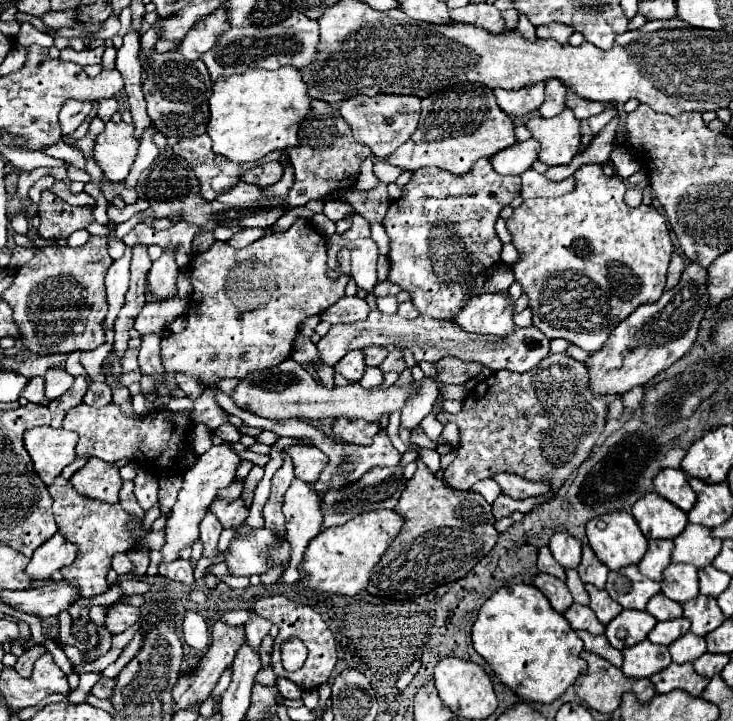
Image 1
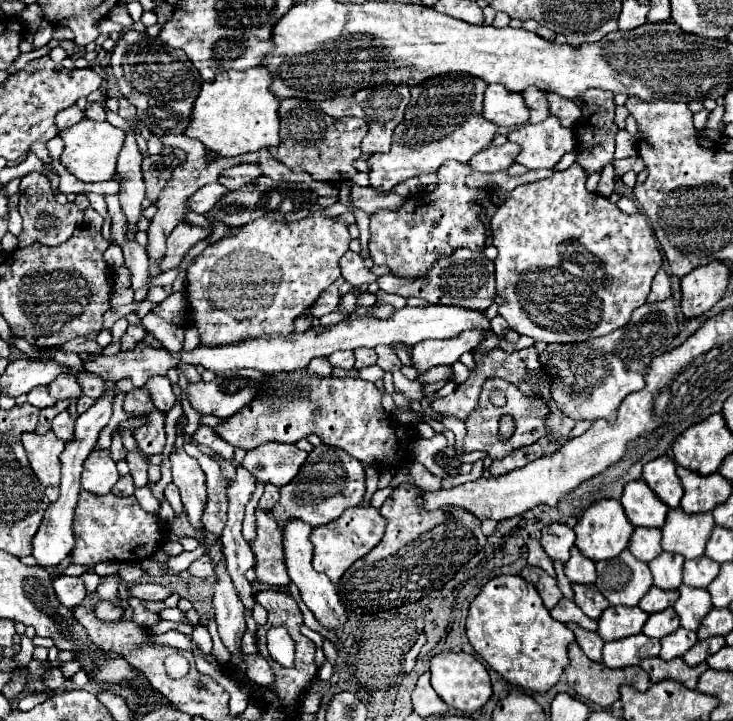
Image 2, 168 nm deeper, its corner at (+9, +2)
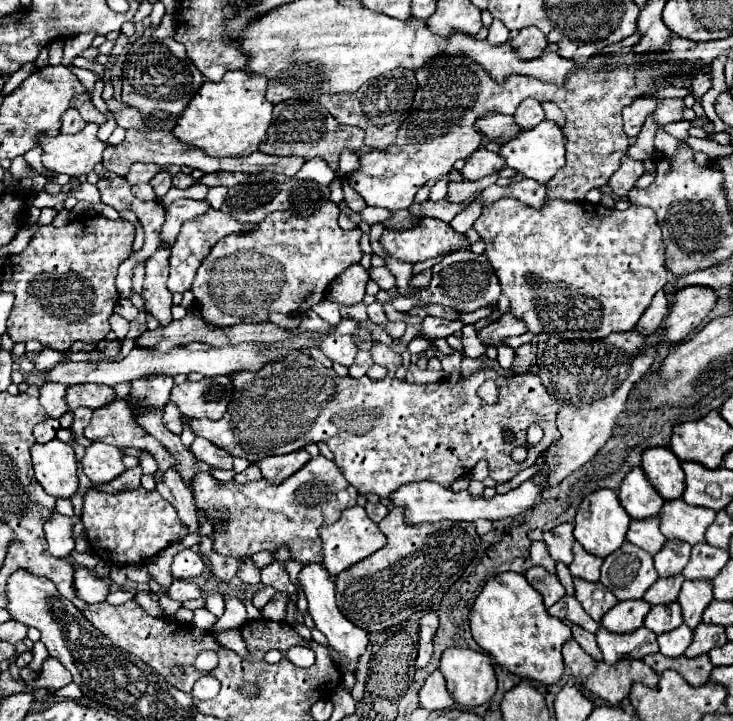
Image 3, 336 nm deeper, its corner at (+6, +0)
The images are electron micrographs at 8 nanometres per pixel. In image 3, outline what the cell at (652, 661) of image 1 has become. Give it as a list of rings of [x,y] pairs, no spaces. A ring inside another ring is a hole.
[[[605,628],[597,630],[597,644],[603,652],[603,660],[607,664],[617,664],[623,658],[643,658],[647,654],[657,652],[657,636],[643,628],[637,628],[637,632],[629,634],[613,634]]]

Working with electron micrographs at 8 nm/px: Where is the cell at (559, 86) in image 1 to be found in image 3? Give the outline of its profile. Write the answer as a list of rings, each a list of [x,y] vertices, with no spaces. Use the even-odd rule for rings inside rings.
[[[533,98],[523,100],[523,102],[519,104],[519,108],[515,110],[513,116],[515,116],[517,124],[519,124],[523,130],[535,128],[537,124],[541,124],[541,122],[545,120],[545,112],[543,112],[541,104],[539,104],[537,100],[533,100]]]

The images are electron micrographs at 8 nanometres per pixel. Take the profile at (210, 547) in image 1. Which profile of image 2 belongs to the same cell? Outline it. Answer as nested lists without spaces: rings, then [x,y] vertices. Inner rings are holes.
[[[178,448],[170,452],[170,464],[172,464],[172,482],[180,490],[182,504],[188,512],[188,520],[192,526],[202,528],[202,510],[206,506],[206,476],[200,468],[200,464],[190,458],[184,448]]]

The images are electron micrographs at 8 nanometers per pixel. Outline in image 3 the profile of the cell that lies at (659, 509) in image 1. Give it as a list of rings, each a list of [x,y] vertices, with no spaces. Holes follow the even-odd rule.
[[[633,468],[619,486],[619,500],[633,520],[659,516],[665,500],[649,484],[641,468]]]

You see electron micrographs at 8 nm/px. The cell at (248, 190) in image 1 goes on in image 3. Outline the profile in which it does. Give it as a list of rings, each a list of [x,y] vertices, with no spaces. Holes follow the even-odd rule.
[[[189,198],[175,200],[167,210],[167,220],[161,228],[161,234],[159,234],[161,242],[173,244],[179,234],[179,228],[185,220],[193,220],[209,210],[211,210],[211,204],[207,200],[189,200]]]

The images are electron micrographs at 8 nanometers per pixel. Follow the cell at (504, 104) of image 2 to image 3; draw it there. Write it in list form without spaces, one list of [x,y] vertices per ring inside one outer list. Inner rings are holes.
[[[487,112],[477,122],[475,128],[483,132],[487,138],[515,138],[521,128],[515,124],[513,116],[501,114],[501,112]]]

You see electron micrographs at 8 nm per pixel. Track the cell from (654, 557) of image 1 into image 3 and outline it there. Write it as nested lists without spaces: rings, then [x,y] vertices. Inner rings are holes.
[[[633,520],[627,532],[627,540],[639,548],[643,548],[645,552],[649,552],[651,556],[655,556],[663,544],[667,542],[667,538],[661,534],[659,530],[659,520]]]

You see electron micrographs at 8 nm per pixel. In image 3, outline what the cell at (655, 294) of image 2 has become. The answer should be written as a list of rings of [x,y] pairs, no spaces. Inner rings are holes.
[[[659,290],[659,292],[653,296],[653,302],[651,302],[651,306],[647,308],[647,312],[641,316],[641,320],[639,320],[639,324],[637,324],[635,330],[643,332],[643,334],[655,332],[655,330],[663,324],[663,318],[665,318],[667,310],[669,310],[667,294],[665,294],[663,290]]]

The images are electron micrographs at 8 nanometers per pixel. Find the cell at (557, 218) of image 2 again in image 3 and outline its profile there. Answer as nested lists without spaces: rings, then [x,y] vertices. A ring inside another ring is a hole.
[[[501,198],[491,206],[483,208],[483,214],[477,218],[473,228],[479,232],[479,236],[485,240],[485,256],[489,258],[491,266],[495,268],[497,278],[501,280],[503,294],[511,302],[511,312],[517,320],[521,320],[527,326],[529,334],[549,334],[559,336],[563,340],[597,340],[605,338],[611,332],[627,332],[633,330],[647,306],[651,304],[651,298],[657,290],[661,290],[667,282],[667,268],[665,268],[665,246],[661,240],[661,228],[657,226],[655,212],[645,206],[631,206],[625,212],[619,212],[615,208],[605,208],[601,204],[589,204],[589,202],[567,202],[567,200],[551,200],[547,198],[539,210],[515,200],[515,198]]]

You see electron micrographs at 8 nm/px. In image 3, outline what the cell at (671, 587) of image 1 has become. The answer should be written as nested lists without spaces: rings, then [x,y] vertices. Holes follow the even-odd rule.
[[[681,540],[675,542],[667,542],[655,556],[655,570],[659,572],[661,578],[671,578],[681,574],[681,570],[685,568],[687,560],[691,554],[691,544],[683,544]]]

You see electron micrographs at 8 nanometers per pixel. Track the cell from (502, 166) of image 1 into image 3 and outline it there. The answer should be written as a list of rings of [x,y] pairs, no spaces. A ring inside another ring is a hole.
[[[479,148],[475,154],[467,158],[467,164],[463,166],[461,174],[465,180],[479,180],[489,174],[497,174],[501,168],[505,168],[503,156],[489,152],[485,148]]]

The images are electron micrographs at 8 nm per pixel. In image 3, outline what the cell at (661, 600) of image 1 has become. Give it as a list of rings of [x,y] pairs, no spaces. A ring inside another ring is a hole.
[[[679,574],[679,576],[671,576],[671,578],[659,578],[659,580],[645,592],[643,600],[649,602],[651,606],[671,604],[671,602],[677,600],[683,582],[685,582],[685,578],[683,578],[681,574]]]

